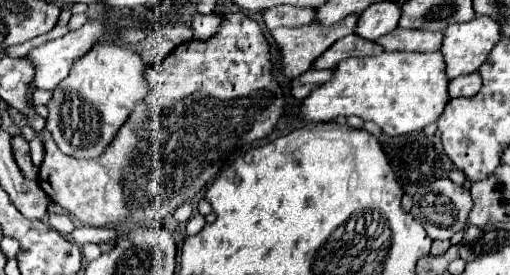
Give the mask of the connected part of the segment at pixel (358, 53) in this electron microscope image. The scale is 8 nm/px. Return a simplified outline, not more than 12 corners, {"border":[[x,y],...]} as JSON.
{"border":[[342,37],[318,57],[316,69],[332,69],[342,59],[380,55],[376,41]]}

